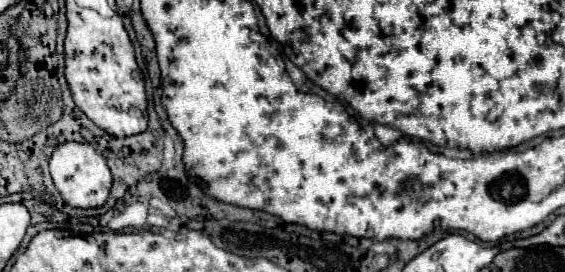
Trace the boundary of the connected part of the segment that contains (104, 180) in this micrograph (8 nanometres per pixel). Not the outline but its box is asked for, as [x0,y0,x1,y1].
[50,142,112,208]

